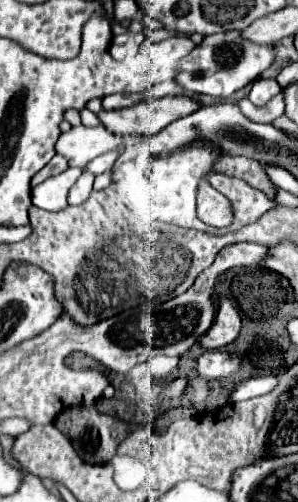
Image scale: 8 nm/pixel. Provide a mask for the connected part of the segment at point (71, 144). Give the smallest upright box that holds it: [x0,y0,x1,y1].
[56,125,140,167]

